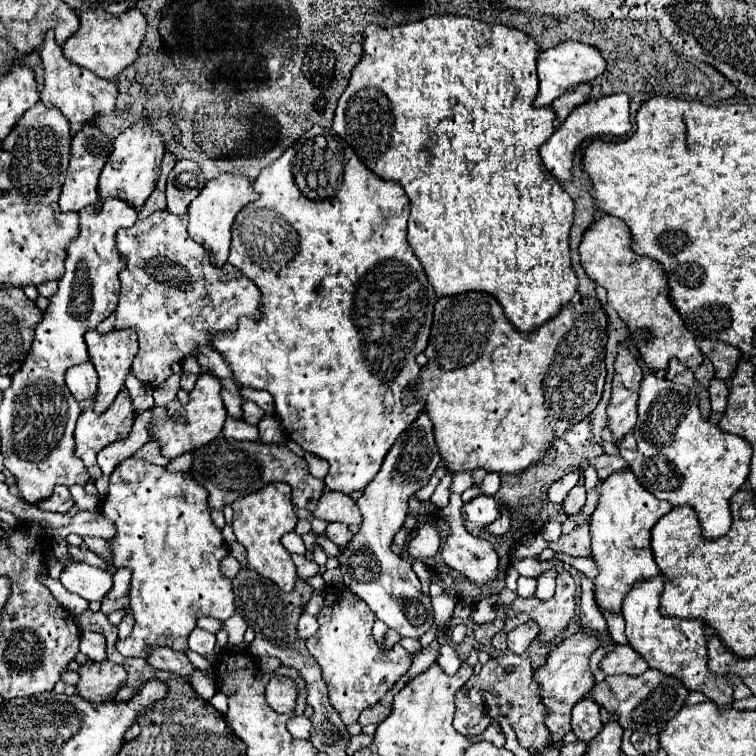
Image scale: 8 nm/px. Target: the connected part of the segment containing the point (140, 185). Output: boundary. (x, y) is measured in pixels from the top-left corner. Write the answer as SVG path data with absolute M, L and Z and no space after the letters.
M143 116L141 120L137 120L133 126L129 126L115 138L113 152L99 178L101 198L117 196L121 200L127 200L131 206L139 210L159 180L163 154L165 154L165 142L163 142L161 132L151 128L149 118Z

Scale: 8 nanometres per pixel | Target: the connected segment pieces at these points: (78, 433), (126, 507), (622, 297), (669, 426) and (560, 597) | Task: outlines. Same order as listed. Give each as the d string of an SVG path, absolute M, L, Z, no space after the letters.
M119 394L115 398L115 402L111 404L109 410L105 410L103 414L97 414L93 410L95 406L95 398L81 402L81 416L77 420L75 426L75 454L83 460L87 472L91 474L93 480L101 478L101 468L97 466L97 452L109 444L113 444L115 440L127 438L131 434L131 426L135 420L135 410L133 410L133 402L123 402L123 394Z
M125 458L123 462L119 462L115 466L115 470L111 472L111 478L109 478L109 492L103 500L103 508L101 508L101 514L111 520L115 524L115 536L109 542L109 548L111 548L111 566L113 568L131 568L133 576L131 576L131 592L129 592L129 608L133 610L133 618L135 618L135 626L133 626L133 632L129 638L125 640L119 640L117 642L117 650L123 654L123 656L141 656L145 658L145 648L155 644L155 646L169 646L173 650L179 650L179 652L185 652L187 650L187 636L189 632L195 628L195 620L199 616L213 616L213 618L221 618L221 620L227 620L235 614L235 604L233 604L233 588L231 588L231 580L227 580L221 570L219 570L219 562L221 558L225 558L229 554L227 546L225 546L225 540L221 536L221 530L213 524L211 520L211 514L209 514L209 504L207 504L207 490L205 486L201 486L189 472L167 472L167 468L163 466L155 466L155 464L149 464L147 460L143 458Z
M601 214L601 218L595 220L583 234L583 240L579 244L581 264L587 276L595 280L595 284L607 290L609 304L617 310L621 320L637 338L637 348L641 352L641 358L653 372L667 370L667 362L673 356L679 358L691 370L695 370L703 362L703 354L691 330L685 328L681 314L671 304L663 266L653 258L633 252L631 244L633 236L629 232L629 226L625 226L621 218L615 218L611 214Z
M653 372L641 382L639 418L633 436L637 450L621 450L621 456L639 482L673 506L693 506L705 538L725 536L733 522L729 500L749 478L753 454L749 442L737 434L723 432L719 424L703 418L695 392Z
M567 570L557 574L555 596L547 602L537 598L517 598L513 602L515 612L525 612L539 626L537 640L549 648L555 646L555 640L567 630L575 616L575 580Z

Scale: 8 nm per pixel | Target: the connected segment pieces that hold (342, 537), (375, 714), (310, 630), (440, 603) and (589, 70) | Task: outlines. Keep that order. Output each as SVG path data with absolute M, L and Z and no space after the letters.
M331 522L331 524L327 524L327 538L329 538L331 542L335 542L335 544L345 546L345 544L353 538L353 534L351 534L351 530L349 530L347 524Z
M375 704L373 708L365 708L363 712L361 712L361 716L359 716L359 724L361 726L367 726L367 724L381 724L387 716L389 716L389 708L385 708L385 706L381 706L381 704Z
M303 612L301 618L299 618L299 624L297 624L297 636L301 640L307 640L307 638L311 638L315 634L315 630L317 630L317 618Z
M443 594L443 596L433 598L433 610L435 610L437 628L441 628L451 618L455 604L457 604L457 600L453 596L449 596L449 594Z
M561 42L555 48L543 50L537 58L537 70L539 70L539 94L535 98L535 106L551 106L553 100L557 100L561 94L565 94L565 90L573 84L579 82L591 82L593 78L597 78L599 74L603 74L607 68L605 58L601 56L601 52L595 46L587 46L581 42Z

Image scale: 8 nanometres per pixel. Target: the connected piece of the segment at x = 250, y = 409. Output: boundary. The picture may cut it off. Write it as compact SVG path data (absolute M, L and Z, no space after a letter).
M243 402L243 420L249 424L259 424L259 420L263 418L263 410L255 404L255 402Z

